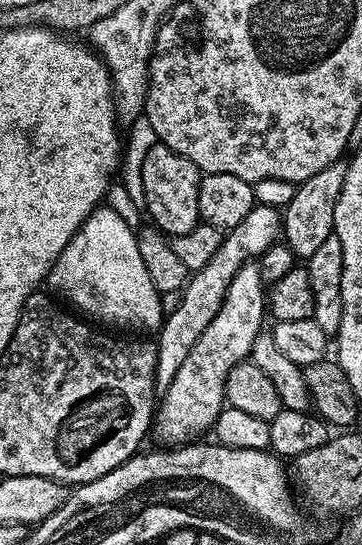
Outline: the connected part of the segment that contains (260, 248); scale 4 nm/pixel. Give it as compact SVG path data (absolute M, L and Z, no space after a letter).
M255 204L251 212L247 212L247 217L241 223L235 224L235 228L231 228L222 237L219 252L215 252L215 256L211 256L211 260L207 260L203 268L192 271L184 290L180 291L176 299L177 307L168 311L155 338L158 391L164 392L171 384L171 380L175 380L175 372L179 372L183 360L187 360L187 352L195 348L195 340L203 336L207 324L215 320L215 312L223 308L223 300L227 296L227 288L231 288L231 280L235 280L235 272L239 272L239 268L243 268L247 263L260 258L263 252L267 252L267 248L271 248L279 241L282 234L282 211L273 206Z

